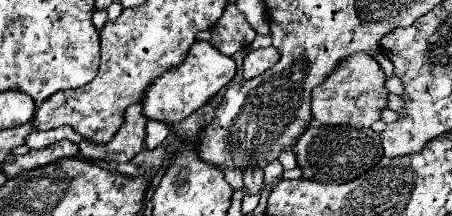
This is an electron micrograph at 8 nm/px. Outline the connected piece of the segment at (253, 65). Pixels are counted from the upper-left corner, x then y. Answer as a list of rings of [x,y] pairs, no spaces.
[[[274,46],[248,52],[246,58],[244,58],[244,78],[250,80],[254,76],[260,76],[264,70],[272,68],[278,62],[278,58],[280,58],[280,54]]]

